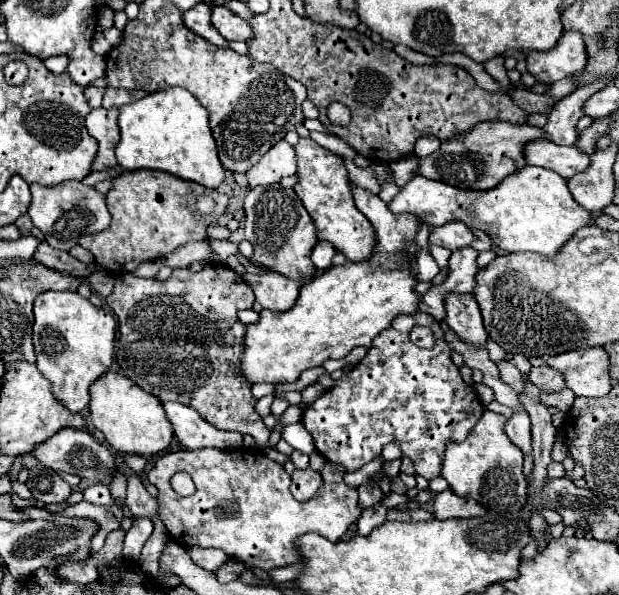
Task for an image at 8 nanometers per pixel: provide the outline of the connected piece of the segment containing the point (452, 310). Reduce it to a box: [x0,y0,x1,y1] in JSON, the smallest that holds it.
[445,296,487,346]

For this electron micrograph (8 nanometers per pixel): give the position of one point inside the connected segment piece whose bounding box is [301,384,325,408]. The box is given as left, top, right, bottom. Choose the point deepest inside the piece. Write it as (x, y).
(314, 391)

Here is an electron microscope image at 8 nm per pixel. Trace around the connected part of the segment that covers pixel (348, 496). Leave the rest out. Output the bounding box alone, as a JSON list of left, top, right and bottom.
[147,450,361,570]

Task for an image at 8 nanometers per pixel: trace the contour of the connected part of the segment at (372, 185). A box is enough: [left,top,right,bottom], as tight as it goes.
[345,158,379,194]

